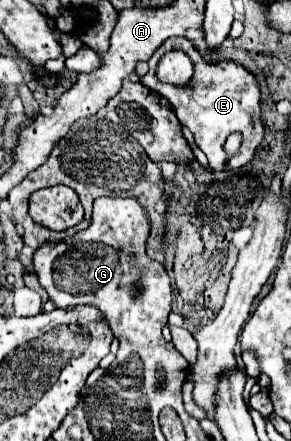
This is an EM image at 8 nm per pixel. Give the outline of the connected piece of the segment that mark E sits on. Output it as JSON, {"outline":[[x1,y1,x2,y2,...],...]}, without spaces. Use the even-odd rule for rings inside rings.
{"outline":[[168,38,168,40,164,40,162,48,158,48,152,54,148,64,150,64,150,70,148,70,148,74,144,74,140,78,140,82,146,88,164,96,172,104,178,120,194,134,194,142,206,154,212,170,240,168,254,158,256,150,260,148,260,144,264,140,266,128,264,128,264,122,258,116,260,114,260,86,256,82,256,76,250,70,246,70,244,66,240,66,232,60,220,60,220,62,204,60,188,38],[172,48,188,52,192,62,196,64,196,74,192,76,190,88,164,88,162,82,156,80,156,64],[234,130,242,132,242,136,244,136,242,148,240,148,238,156,226,158,226,154,222,152,222,144,224,144,226,136,232,134]]}

